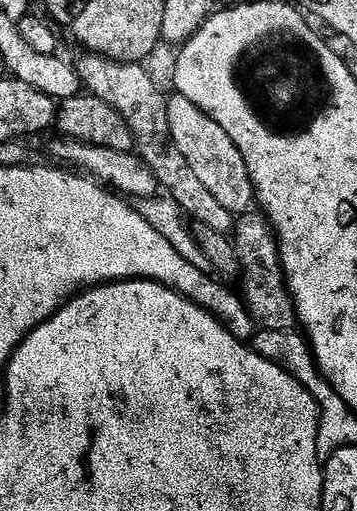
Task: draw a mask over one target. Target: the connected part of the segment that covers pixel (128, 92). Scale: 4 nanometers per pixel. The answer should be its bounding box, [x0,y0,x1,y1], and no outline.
[73,53,236,235]

